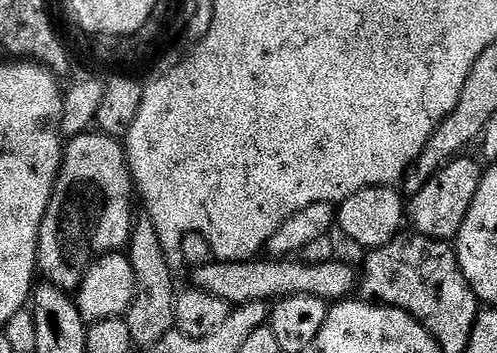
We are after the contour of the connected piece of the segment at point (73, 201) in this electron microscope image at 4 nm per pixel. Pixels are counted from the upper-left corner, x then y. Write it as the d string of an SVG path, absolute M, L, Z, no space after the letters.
M87 130L83 132L83 134L73 137L73 139L65 145L62 156L62 168L58 172L58 181L54 184L54 196L50 200L46 217L42 219L42 235L38 237L38 268L40 269L41 275L43 272L43 274L46 275L43 277L45 277L49 283L56 285L57 288L61 288L62 291L71 294L77 293L94 261L99 260L101 256L121 253L123 249L129 245L130 235L134 233L134 225L136 223L136 215L134 216L134 200L136 202L134 176L130 172L130 163L127 160L127 152L123 141L113 136L105 135L98 130Z

